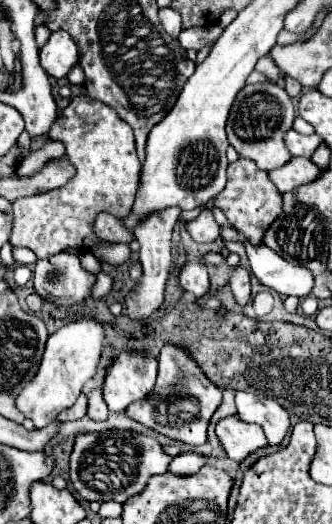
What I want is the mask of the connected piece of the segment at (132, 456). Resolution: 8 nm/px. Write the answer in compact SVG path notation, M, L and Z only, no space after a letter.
M99 431L81 433L75 439L71 453L71 481L75 491L87 501L117 501L125 503L129 497L139 495L153 475L169 469L171 455L163 451L157 439L133 431Z

